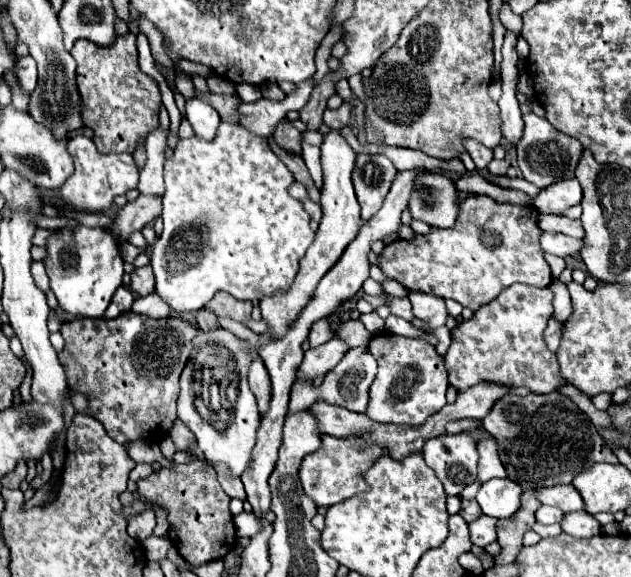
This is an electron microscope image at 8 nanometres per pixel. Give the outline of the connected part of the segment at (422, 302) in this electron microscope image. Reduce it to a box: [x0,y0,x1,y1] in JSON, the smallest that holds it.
[408,292,446,328]

